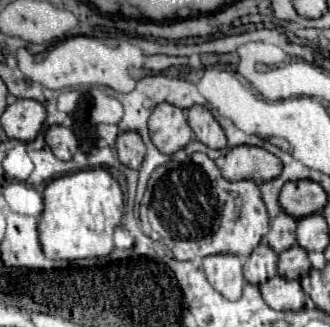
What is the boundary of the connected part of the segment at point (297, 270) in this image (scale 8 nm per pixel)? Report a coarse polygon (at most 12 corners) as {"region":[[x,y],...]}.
{"region":[[291,246],[279,254],[279,274],[301,278],[311,270],[307,250]]}

